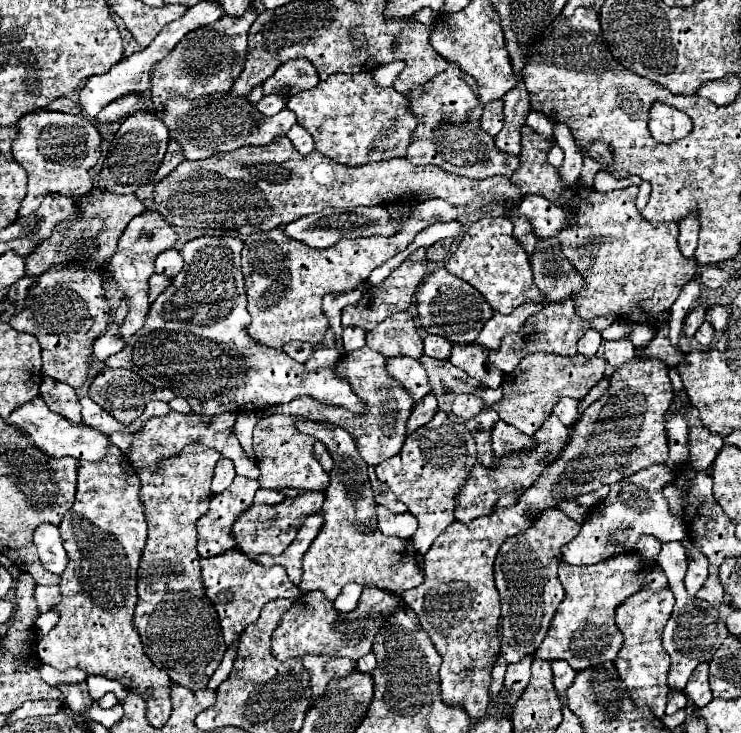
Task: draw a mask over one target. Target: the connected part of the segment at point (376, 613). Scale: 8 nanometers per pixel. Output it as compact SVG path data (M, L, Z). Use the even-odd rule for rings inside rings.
M367 586L363 590L361 602L351 614L337 614L333 602L329 602L321 592L301 594L293 602L293 606L281 616L279 626L273 632L271 654L275 658L281 658L281 662L289 658L303 658L307 654L323 654L333 658L347 656L351 660L359 660L361 656L371 652L373 638L377 630L381 630L381 622L385 622L389 612L397 610L397 606L399 606L399 598L395 594L377 590L373 586Z

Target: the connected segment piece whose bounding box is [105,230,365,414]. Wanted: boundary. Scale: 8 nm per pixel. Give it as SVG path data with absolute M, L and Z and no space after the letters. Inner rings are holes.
M219 230L219 236L199 236L185 242L179 250L185 262L183 270L173 278L169 288L157 296L157 300L149 308L143 328L129 338L127 346L121 352L111 354L105 364L111 368L133 370L155 388L173 390L177 396L185 398L191 404L191 410L197 414L255 412L255 408L291 402L301 396L309 396L321 404L341 406L353 414L365 414L363 400L353 392L351 384L345 378L337 376L339 362L329 368L305 370L305 364L297 364L283 350L269 350L265 346L253 344L251 338L247 338L249 312L239 262L241 248L243 240L237 236L229 236L229 230Z

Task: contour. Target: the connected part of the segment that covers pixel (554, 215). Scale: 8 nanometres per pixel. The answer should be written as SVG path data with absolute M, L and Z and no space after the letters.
M533 194L523 198L519 214L525 214L533 222L533 228L537 230L537 234L541 234L541 238L557 236L563 224L575 218L569 210L563 210L553 202L545 200L543 196L533 196Z

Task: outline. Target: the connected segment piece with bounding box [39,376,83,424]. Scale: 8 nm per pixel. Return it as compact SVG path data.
M45 376L39 386L39 396L45 400L45 404L53 410L63 414L73 424L83 424L81 420L81 404L71 386L65 386L63 382L53 382L53 378Z

